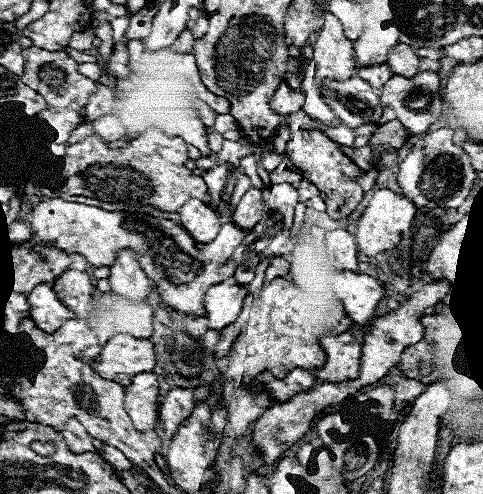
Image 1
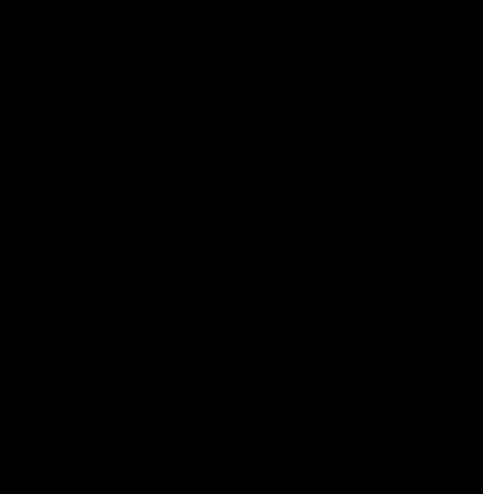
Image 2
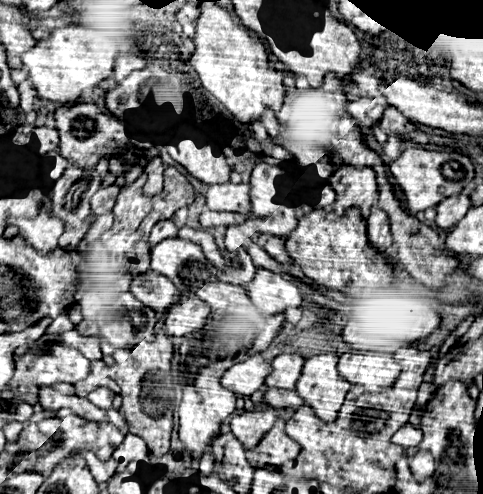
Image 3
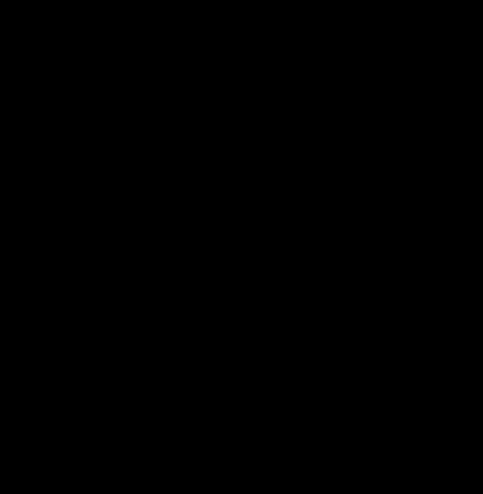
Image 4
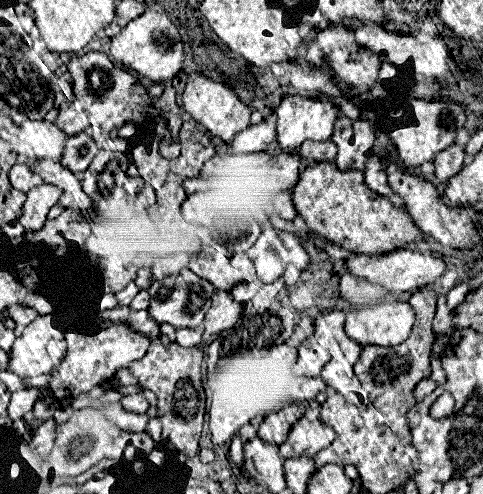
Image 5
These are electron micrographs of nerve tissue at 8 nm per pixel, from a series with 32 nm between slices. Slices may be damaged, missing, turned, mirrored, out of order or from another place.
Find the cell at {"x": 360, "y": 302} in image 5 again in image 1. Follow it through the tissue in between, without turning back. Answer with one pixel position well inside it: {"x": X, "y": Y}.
{"x": 175, "y": 407}

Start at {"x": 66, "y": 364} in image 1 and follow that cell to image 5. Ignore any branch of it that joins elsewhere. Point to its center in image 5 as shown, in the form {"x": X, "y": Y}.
{"x": 385, "y": 441}

